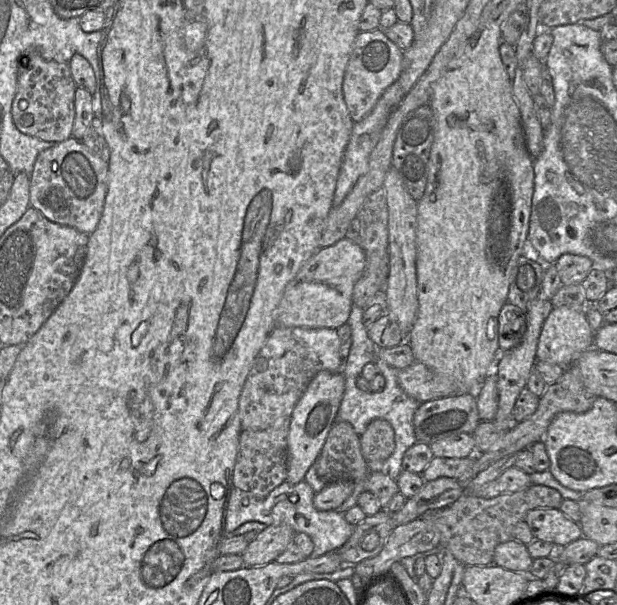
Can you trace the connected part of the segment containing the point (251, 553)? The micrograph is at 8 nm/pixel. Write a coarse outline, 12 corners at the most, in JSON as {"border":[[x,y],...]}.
{"border":[[270,525],[241,554],[244,566],[262,566],[282,554],[297,534]]}

